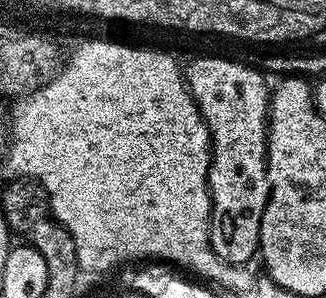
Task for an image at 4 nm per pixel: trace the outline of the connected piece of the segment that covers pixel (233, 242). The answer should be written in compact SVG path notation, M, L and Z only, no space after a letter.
M199 56L191 65L186 65L185 79L191 97L199 107L199 112L205 118L207 129L211 135L211 165L207 171L207 185L211 191L211 248L226 264L246 265L246 260L256 259L259 250L259 235L261 234L261 214L265 214L267 199L271 193L271 183L267 177L267 117L269 115L269 84L263 81L264 73L242 64L239 60L230 60L227 56Z

